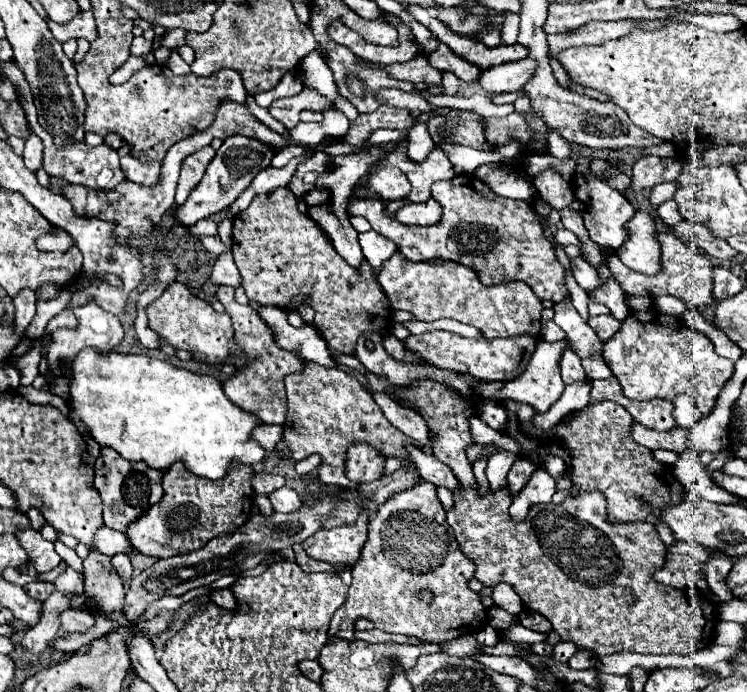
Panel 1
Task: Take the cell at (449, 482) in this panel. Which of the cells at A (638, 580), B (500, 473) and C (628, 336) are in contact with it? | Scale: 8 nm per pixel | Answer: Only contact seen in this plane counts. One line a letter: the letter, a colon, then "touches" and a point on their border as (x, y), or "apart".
A: touches (449, 469)
B: apart
C: apart

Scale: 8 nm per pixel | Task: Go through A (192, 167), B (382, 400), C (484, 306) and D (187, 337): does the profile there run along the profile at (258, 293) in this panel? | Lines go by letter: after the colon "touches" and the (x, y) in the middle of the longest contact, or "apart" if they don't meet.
A: apart
B: apart
C: touches (384, 291)
D: apart

